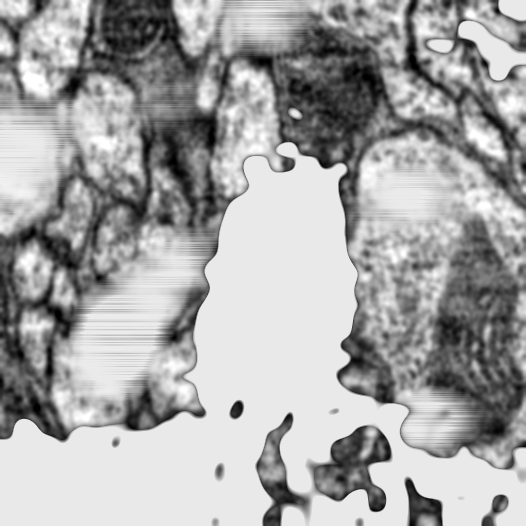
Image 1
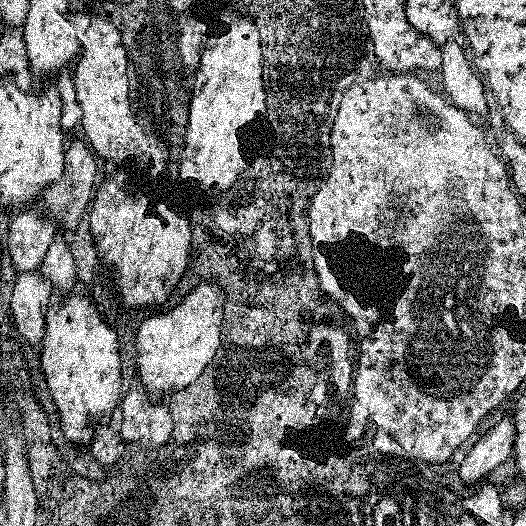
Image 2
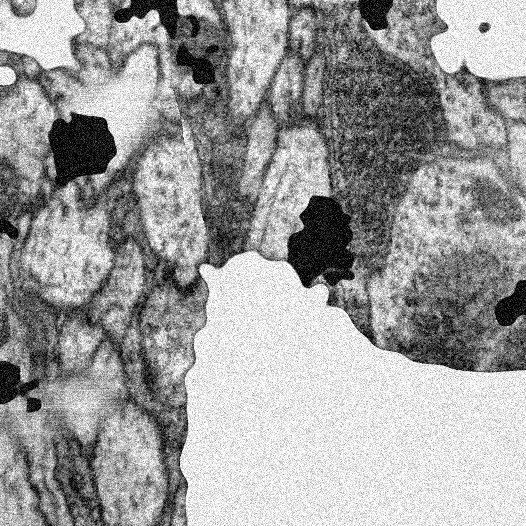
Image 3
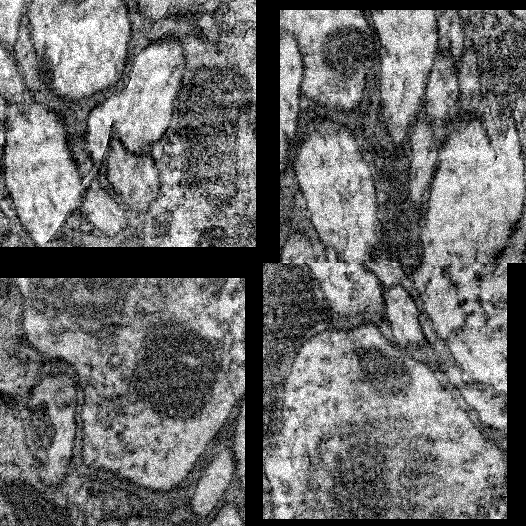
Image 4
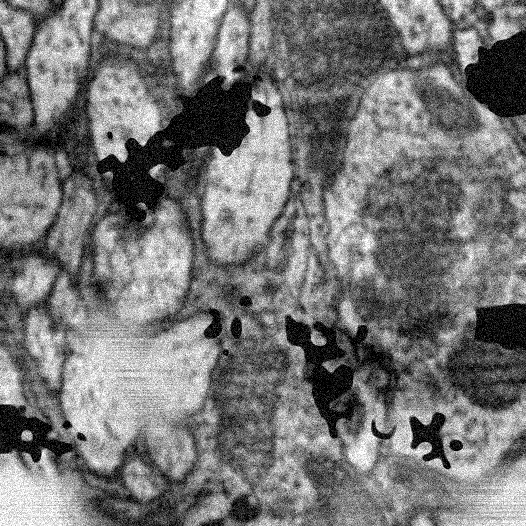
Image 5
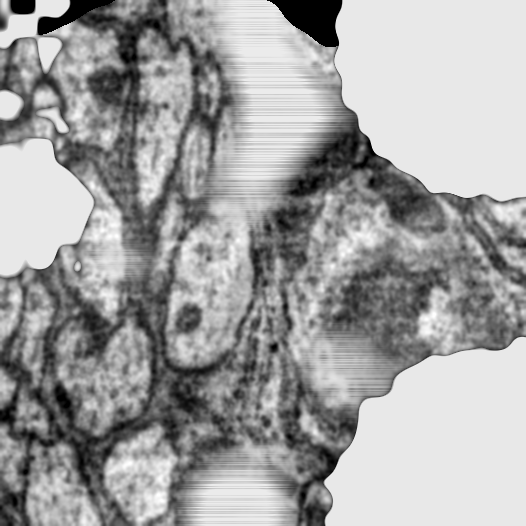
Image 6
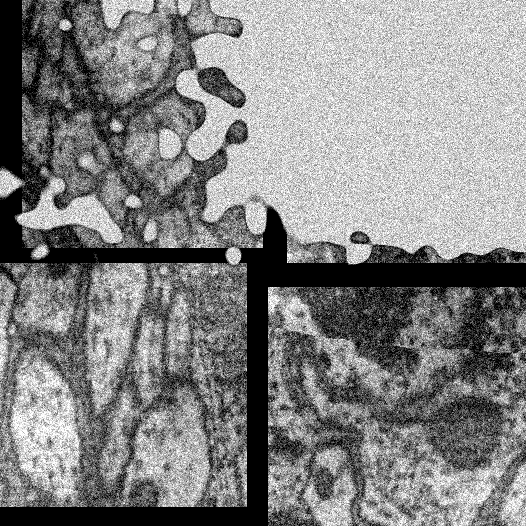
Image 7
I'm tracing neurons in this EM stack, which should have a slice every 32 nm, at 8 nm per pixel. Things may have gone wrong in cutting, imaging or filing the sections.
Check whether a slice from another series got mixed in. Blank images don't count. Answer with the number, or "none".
none

